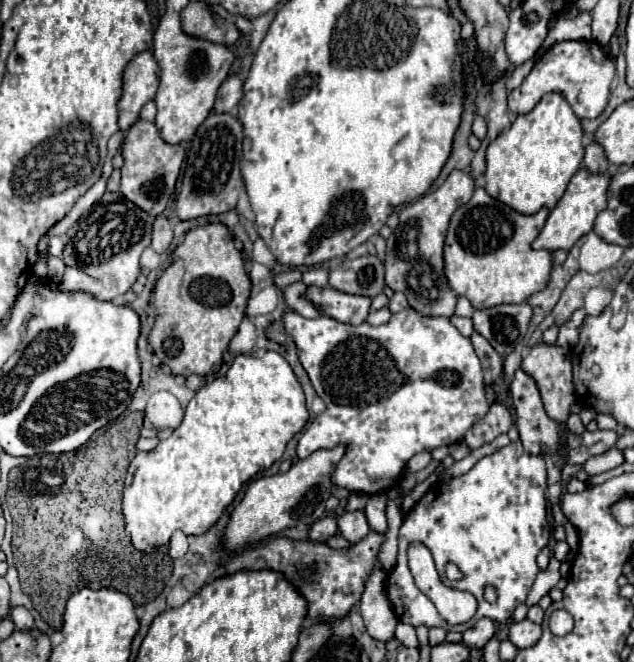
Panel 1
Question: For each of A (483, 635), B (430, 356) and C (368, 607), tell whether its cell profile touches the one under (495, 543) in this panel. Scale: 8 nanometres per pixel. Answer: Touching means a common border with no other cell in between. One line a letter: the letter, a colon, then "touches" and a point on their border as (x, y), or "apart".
A: touches (478, 620)
B: apart
C: touches (388, 598)

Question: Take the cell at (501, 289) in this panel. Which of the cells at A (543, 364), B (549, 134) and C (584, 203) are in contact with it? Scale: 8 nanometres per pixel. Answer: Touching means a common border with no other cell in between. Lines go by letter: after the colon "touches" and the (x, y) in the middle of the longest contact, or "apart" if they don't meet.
A: apart
B: touches (511, 206)
C: touches (538, 235)

